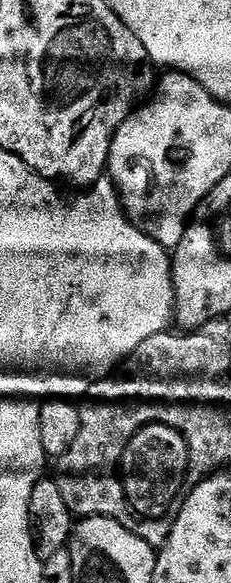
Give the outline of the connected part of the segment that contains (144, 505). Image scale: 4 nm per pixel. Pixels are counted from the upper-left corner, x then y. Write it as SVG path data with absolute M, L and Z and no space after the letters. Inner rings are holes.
M147 424L138 430L138 434L134 434L134 438L130 438L124 451L124 461L120 463L120 474L124 493L133 512L145 520L165 519L185 491L184 484L188 480L188 439L177 428L165 424Z

